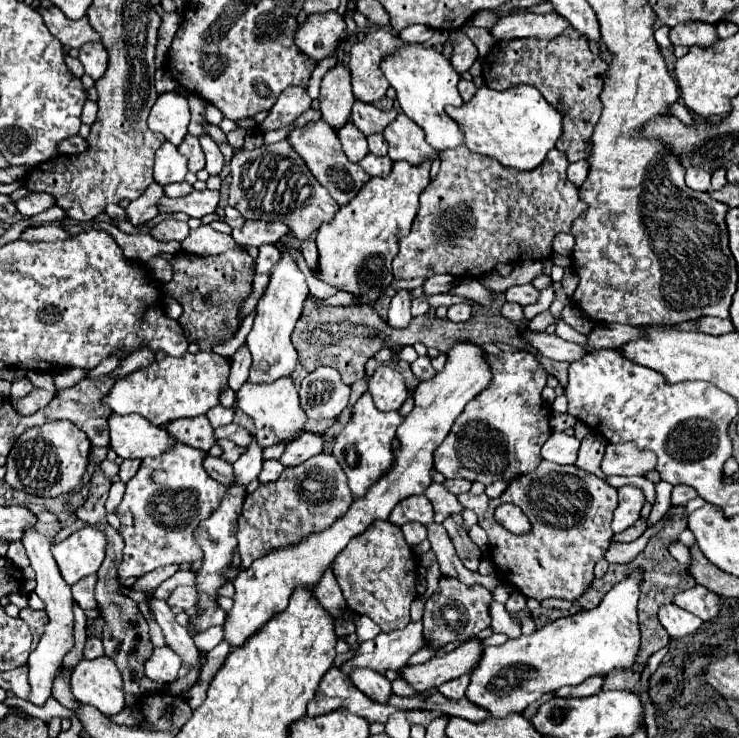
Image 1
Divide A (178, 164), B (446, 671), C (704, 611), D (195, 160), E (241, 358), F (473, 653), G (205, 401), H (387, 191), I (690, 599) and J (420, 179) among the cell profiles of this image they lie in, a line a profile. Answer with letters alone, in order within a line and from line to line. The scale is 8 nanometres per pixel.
A
B F
C I
D
E
G
H J

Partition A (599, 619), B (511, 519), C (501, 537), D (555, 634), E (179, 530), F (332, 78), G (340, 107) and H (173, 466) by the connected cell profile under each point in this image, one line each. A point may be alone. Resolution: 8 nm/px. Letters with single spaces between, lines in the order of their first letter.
A D
B
C
E H
F G

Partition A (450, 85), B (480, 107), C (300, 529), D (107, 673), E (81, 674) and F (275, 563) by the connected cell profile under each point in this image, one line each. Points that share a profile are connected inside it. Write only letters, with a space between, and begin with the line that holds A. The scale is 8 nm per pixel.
A
B
C
D E
F

